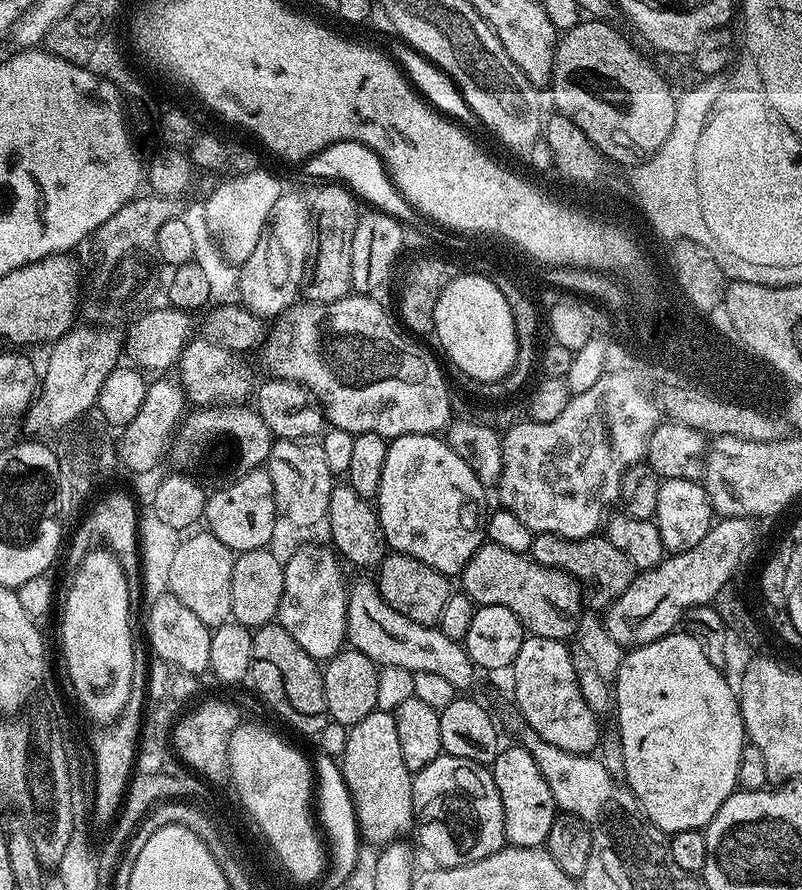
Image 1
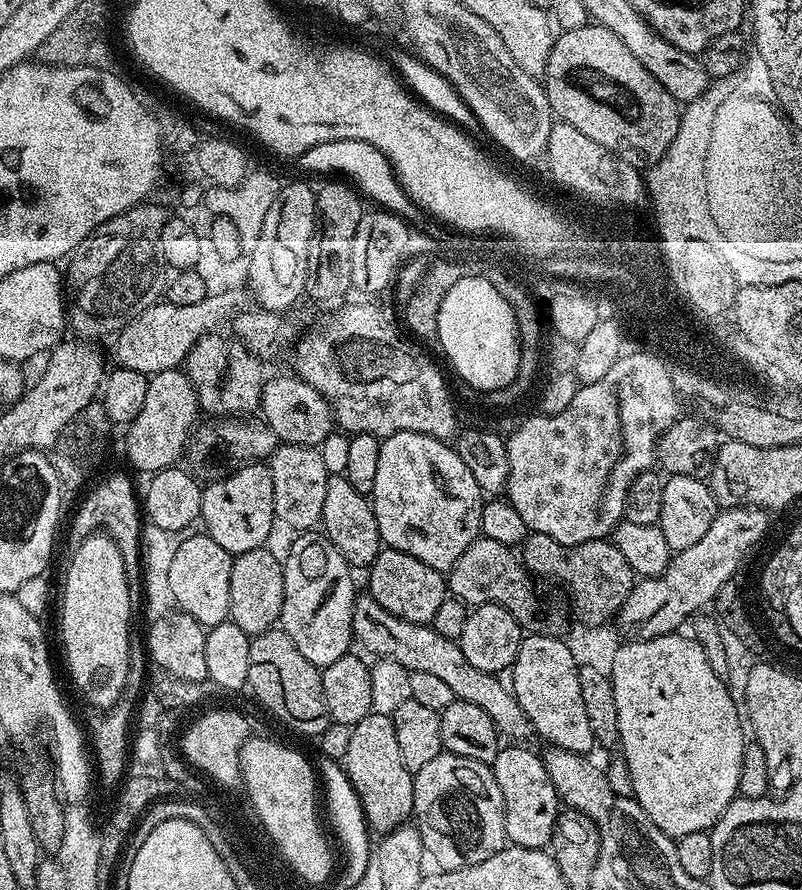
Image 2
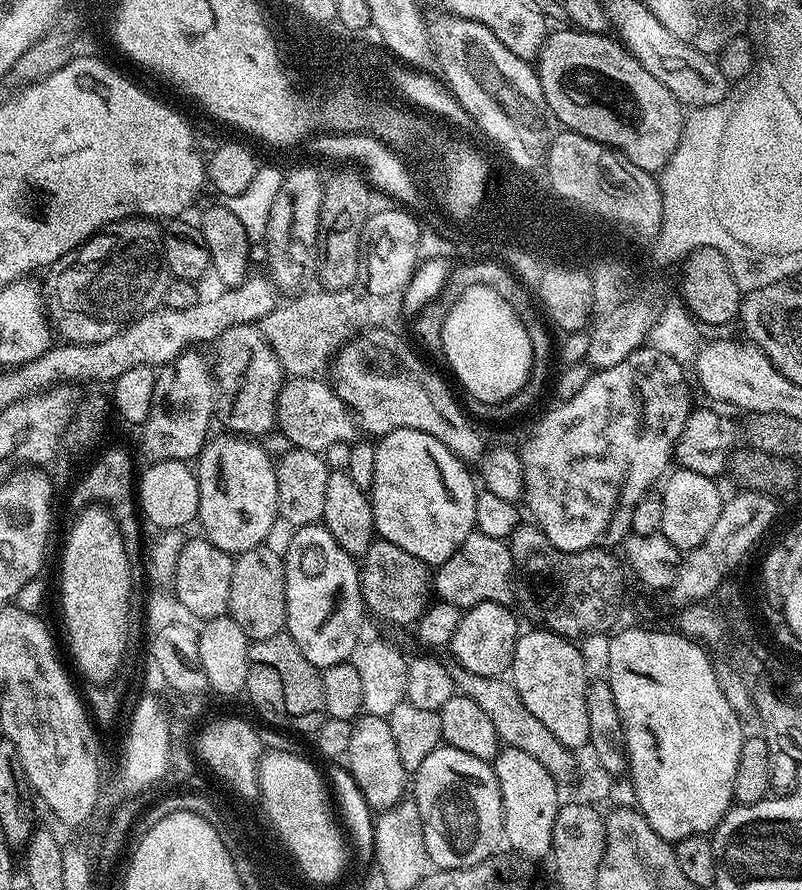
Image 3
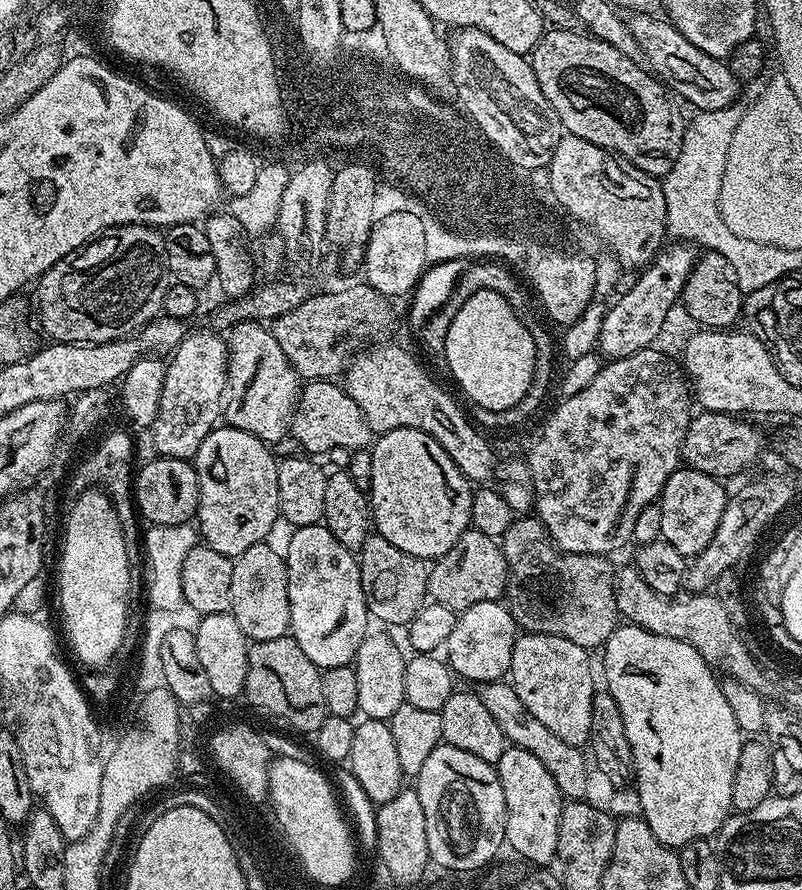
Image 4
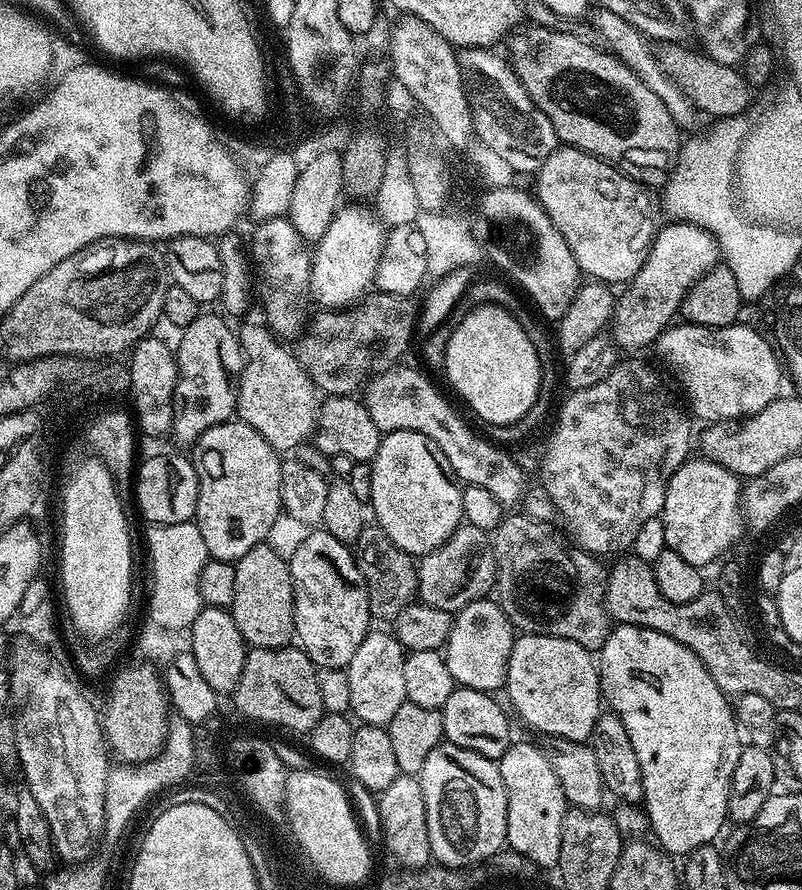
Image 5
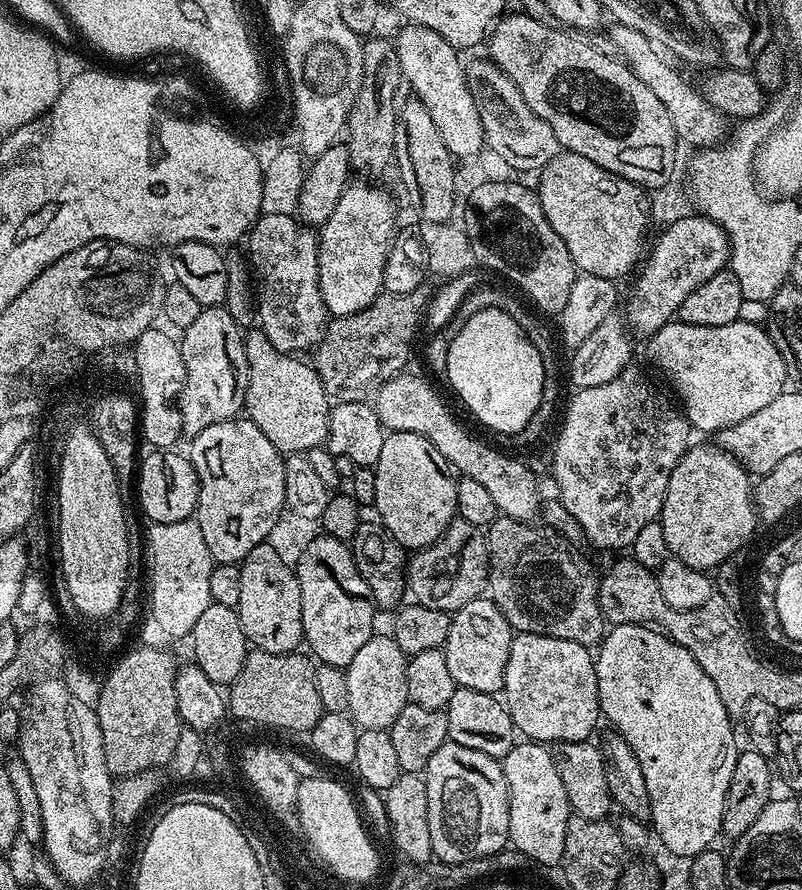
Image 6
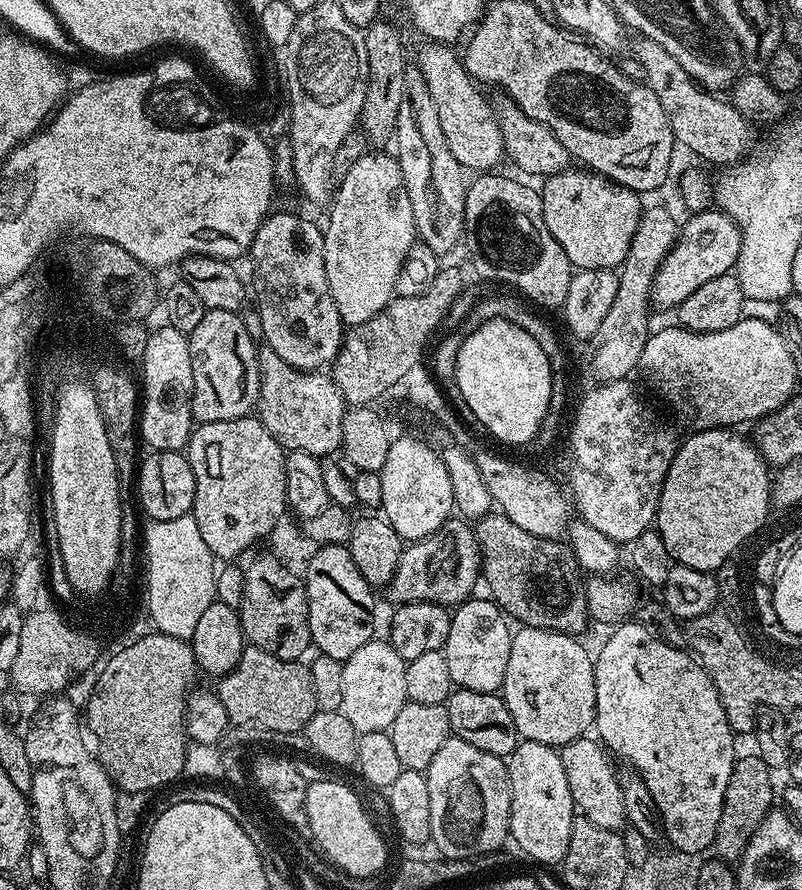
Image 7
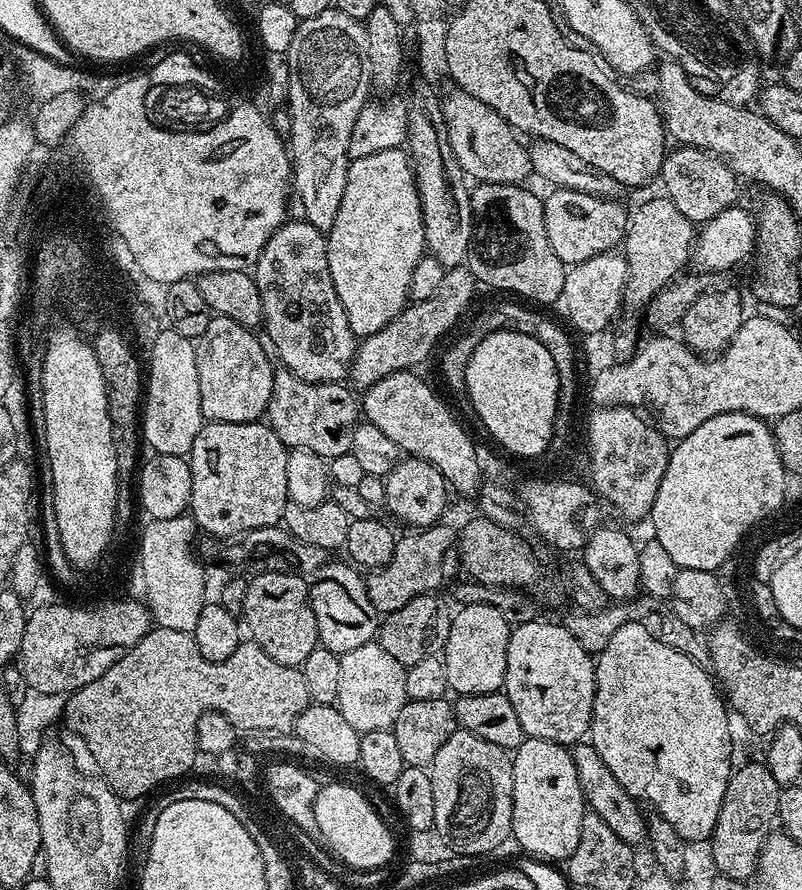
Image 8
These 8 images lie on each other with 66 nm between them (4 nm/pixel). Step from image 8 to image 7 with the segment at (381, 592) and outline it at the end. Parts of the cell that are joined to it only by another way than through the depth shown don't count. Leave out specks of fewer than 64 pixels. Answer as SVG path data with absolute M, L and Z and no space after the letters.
M449 518L434 534L411 541L405 547L386 593L396 606L410 604L413 600L459 606L475 593L472 591L481 580L480 543L476 541L473 525L463 518Z

